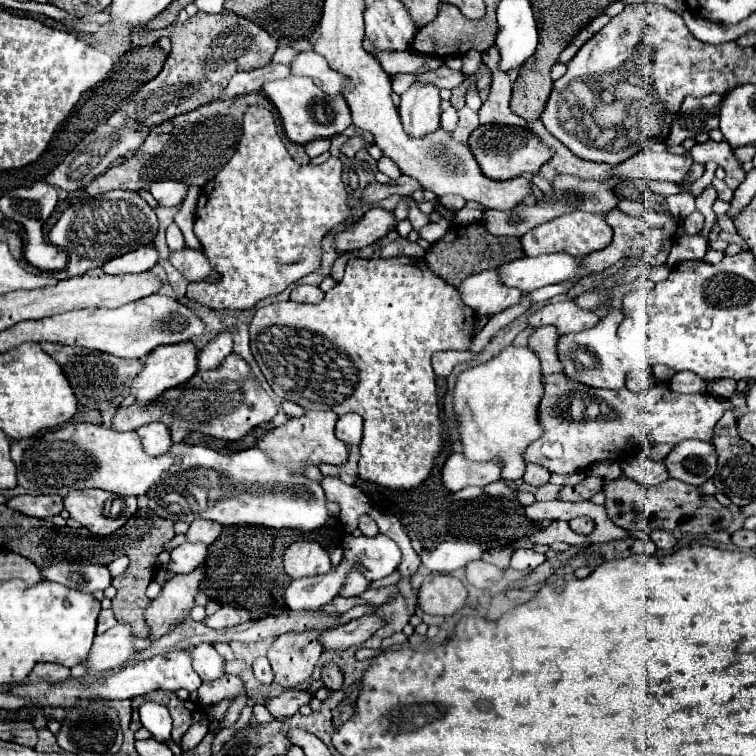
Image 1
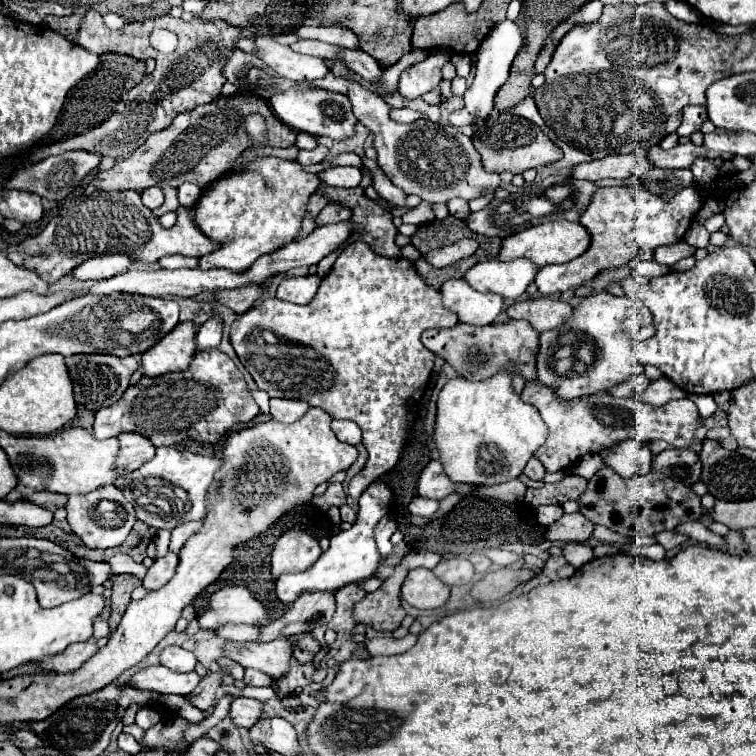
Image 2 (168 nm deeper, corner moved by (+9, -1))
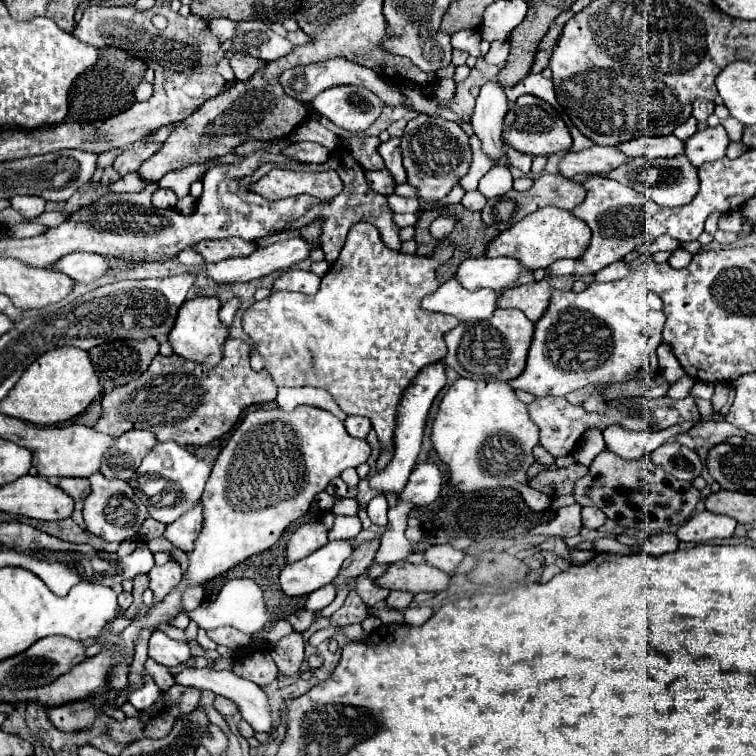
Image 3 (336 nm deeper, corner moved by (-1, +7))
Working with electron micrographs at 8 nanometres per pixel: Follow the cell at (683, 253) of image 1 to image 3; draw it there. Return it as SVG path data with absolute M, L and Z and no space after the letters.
M731 211L722 214L718 221L718 228L725 232L735 232L739 234L743 228L743 218L738 211Z

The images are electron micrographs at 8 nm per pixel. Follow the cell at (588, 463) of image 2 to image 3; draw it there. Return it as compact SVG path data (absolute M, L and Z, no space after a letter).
M587 430L581 438L581 444L579 448L573 452L573 458L575 462L581 462L583 466L589 466L593 462L593 458L605 450L605 442L603 442L603 436L599 430Z

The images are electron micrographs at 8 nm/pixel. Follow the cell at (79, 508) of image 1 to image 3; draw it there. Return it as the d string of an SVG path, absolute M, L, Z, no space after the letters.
M97 472L89 476L89 482L91 482L91 494L85 498L85 508L83 508L87 530L107 542L131 540L141 528L143 520L147 518L147 506L141 504L133 488L123 480L107 480Z

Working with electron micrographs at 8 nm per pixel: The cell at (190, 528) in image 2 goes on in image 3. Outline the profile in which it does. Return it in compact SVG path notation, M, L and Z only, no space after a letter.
M195 504L179 520L175 520L171 526L167 526L163 536L175 548L179 548L183 552L191 552L193 550L193 542L197 540L201 528L203 528L203 506Z

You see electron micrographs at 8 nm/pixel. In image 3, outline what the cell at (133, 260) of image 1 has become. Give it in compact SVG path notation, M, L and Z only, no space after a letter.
M83 252L63 256L57 260L55 266L51 266L51 270L63 272L65 276L73 278L75 282L83 282L83 284L89 284L101 278L107 272L107 268L109 268L109 262L105 256L83 254Z

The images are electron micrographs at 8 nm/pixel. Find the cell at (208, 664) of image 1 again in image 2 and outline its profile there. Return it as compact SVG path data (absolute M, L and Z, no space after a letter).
M169 646L161 652L161 664L173 672L193 672L197 666L197 656L181 646Z

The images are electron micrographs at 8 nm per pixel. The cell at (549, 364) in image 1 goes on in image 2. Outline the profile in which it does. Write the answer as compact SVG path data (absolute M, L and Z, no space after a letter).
M509 320L505 324L495 326L471 326L471 324L457 324L449 330L427 330L421 336L421 342L431 352L439 354L449 362L457 374L471 378L471 380L485 380L489 378L497 368L509 368L513 372L513 366L509 362L515 362L519 372L525 376L525 380L537 378L537 352L539 352L539 334L535 328L525 320Z

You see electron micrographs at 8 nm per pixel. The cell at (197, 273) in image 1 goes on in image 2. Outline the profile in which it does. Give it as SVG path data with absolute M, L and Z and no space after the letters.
M173 254L173 256L163 256L159 258L159 266L161 268L197 268L199 266L199 260L197 258L189 258L189 256L179 256L179 254Z

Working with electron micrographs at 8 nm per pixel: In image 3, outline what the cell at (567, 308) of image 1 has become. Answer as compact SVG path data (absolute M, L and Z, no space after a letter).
M533 282L533 284L521 284L513 286L509 290L503 290L497 296L497 308L517 308L523 310L525 316L531 322L537 322L543 312L547 310L549 298L551 298L551 286L547 282Z

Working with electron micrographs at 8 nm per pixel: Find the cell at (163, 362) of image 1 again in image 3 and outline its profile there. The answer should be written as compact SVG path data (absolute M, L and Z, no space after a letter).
M199 296L185 300L185 304L179 308L175 326L169 334L169 342L173 344L175 354L193 360L197 364L203 364L205 368L213 368L219 364L223 356L223 344L229 336L229 328L219 320L219 308L221 302L213 296Z

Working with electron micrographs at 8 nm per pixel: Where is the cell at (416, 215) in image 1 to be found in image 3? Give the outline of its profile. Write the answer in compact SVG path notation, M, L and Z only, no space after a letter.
M389 138L387 142L383 142L383 144L379 146L379 154L383 156L385 166L387 166L387 170L393 174L395 182L397 182L397 184L403 184L403 182L405 182L405 168L403 168L403 162L401 162L399 138Z

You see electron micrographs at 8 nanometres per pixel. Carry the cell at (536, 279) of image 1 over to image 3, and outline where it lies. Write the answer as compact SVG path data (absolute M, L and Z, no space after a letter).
M467 258L459 264L455 278L467 290L489 288L501 292L511 288L521 276L523 266L513 258Z

